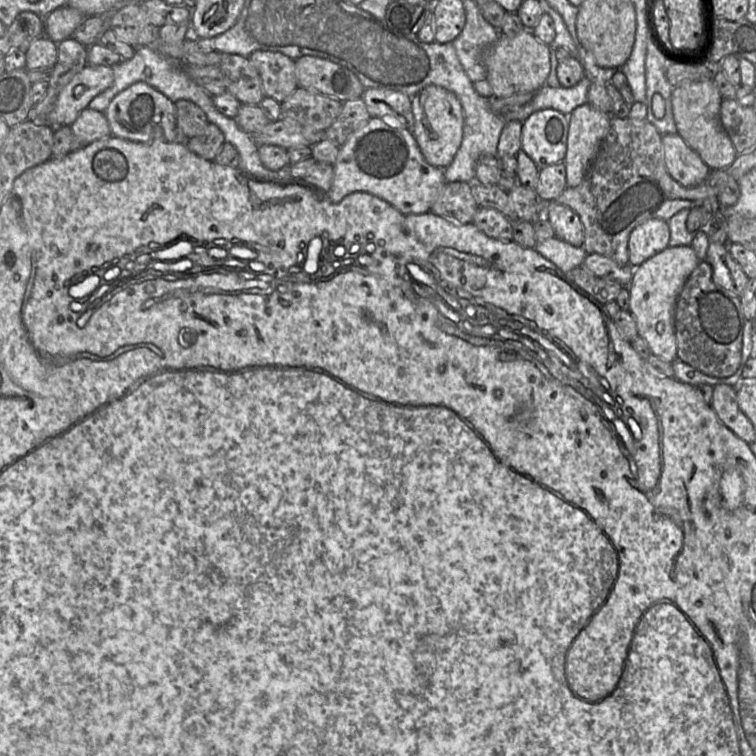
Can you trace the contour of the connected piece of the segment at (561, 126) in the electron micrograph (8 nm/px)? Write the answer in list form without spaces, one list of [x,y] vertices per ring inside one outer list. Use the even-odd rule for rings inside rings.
[[[543,109],[522,122],[522,150],[541,170],[563,163],[567,151],[569,115],[554,109]]]

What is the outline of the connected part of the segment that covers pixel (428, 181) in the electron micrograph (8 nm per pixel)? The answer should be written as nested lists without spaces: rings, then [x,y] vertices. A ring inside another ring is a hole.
[[[371,117],[339,147],[332,185],[325,194],[338,203],[352,193],[368,193],[404,214],[428,213],[447,183],[444,170],[426,161],[412,131],[389,121]]]

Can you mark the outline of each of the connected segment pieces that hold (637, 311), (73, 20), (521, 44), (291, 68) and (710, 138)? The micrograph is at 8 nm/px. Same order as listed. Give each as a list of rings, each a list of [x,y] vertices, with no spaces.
[[[691,246],[667,247],[636,267],[627,286],[627,309],[635,318],[639,336],[647,342],[653,355],[671,364],[677,359],[676,302],[684,284],[699,263],[700,259]]]
[[[60,7],[44,19],[45,36],[58,44],[72,37],[76,28],[86,17],[88,16],[72,7]]]
[[[529,29],[515,36],[501,35],[484,53],[487,81],[495,98],[509,97],[514,94],[536,93],[546,84],[551,71],[551,47],[536,38]]]
[[[257,50],[248,58],[261,78],[265,96],[282,103],[298,88],[295,60],[287,55]]]
[[[713,80],[682,81],[674,86],[671,98],[677,133],[712,170],[730,166],[738,152],[722,126],[720,106],[723,97]]]

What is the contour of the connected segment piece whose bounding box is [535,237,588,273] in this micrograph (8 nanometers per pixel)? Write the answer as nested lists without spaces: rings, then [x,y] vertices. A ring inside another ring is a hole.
[[[557,237],[537,241],[535,249],[563,273],[581,266],[588,255],[583,247],[573,246]]]

